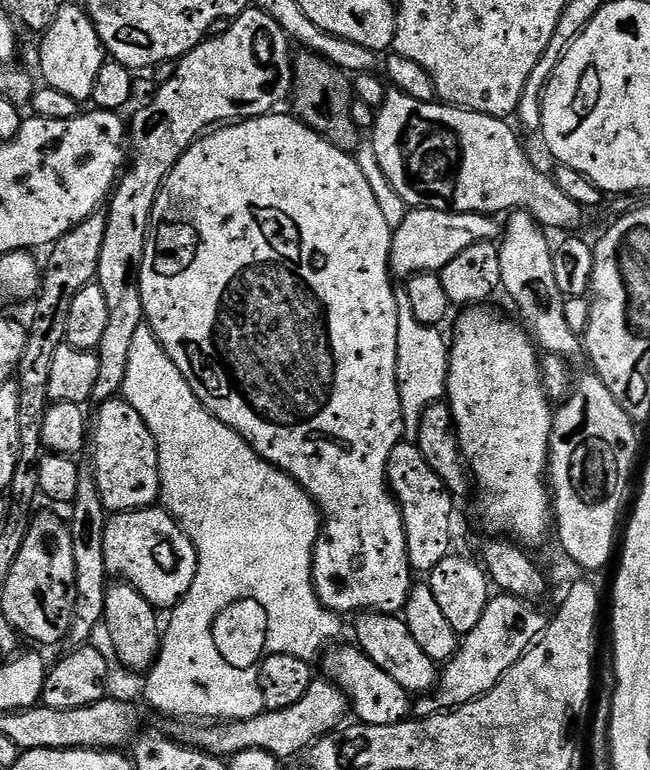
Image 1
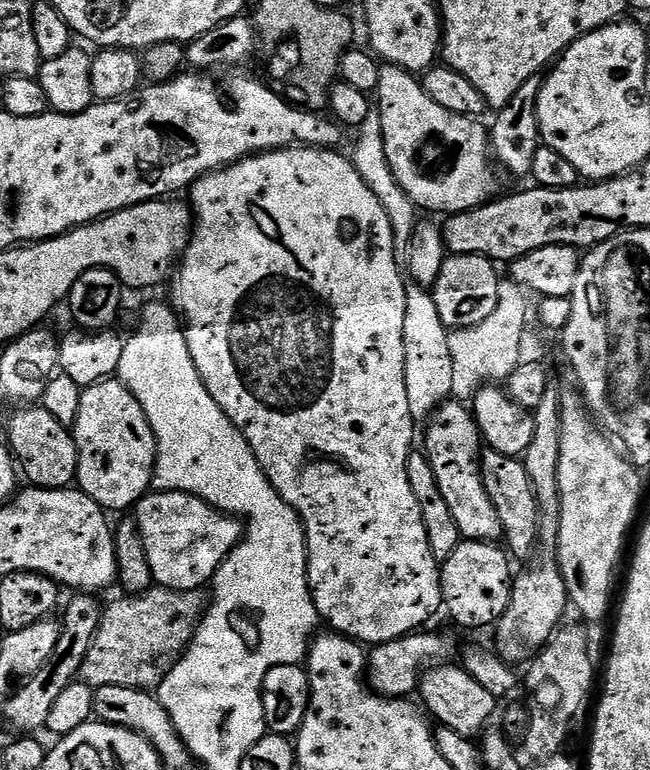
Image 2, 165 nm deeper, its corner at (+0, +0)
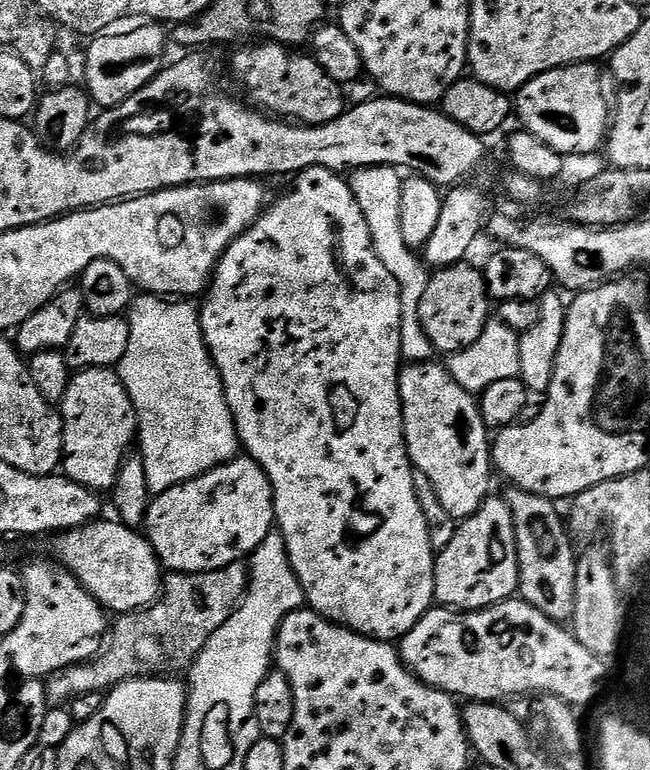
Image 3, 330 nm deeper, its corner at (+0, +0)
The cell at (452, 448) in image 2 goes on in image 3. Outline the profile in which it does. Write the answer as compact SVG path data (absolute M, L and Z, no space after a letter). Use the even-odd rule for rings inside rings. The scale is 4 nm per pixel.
M408 362L400 369L400 405L404 419L404 441L408 443L408 457L416 472L426 474L442 502L442 510L457 522L468 520L489 499L494 477L490 429L484 423L477 397L468 392L449 374L443 363Z

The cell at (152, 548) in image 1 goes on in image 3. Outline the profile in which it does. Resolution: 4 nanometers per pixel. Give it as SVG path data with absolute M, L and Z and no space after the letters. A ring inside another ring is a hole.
M247 454L237 455L235 460L218 465L204 476L155 493L148 505L148 517L144 519L150 546L169 573L209 572L239 564L251 557L267 536L273 535L275 524L276 503L272 482L266 470L262 470L262 466Z

